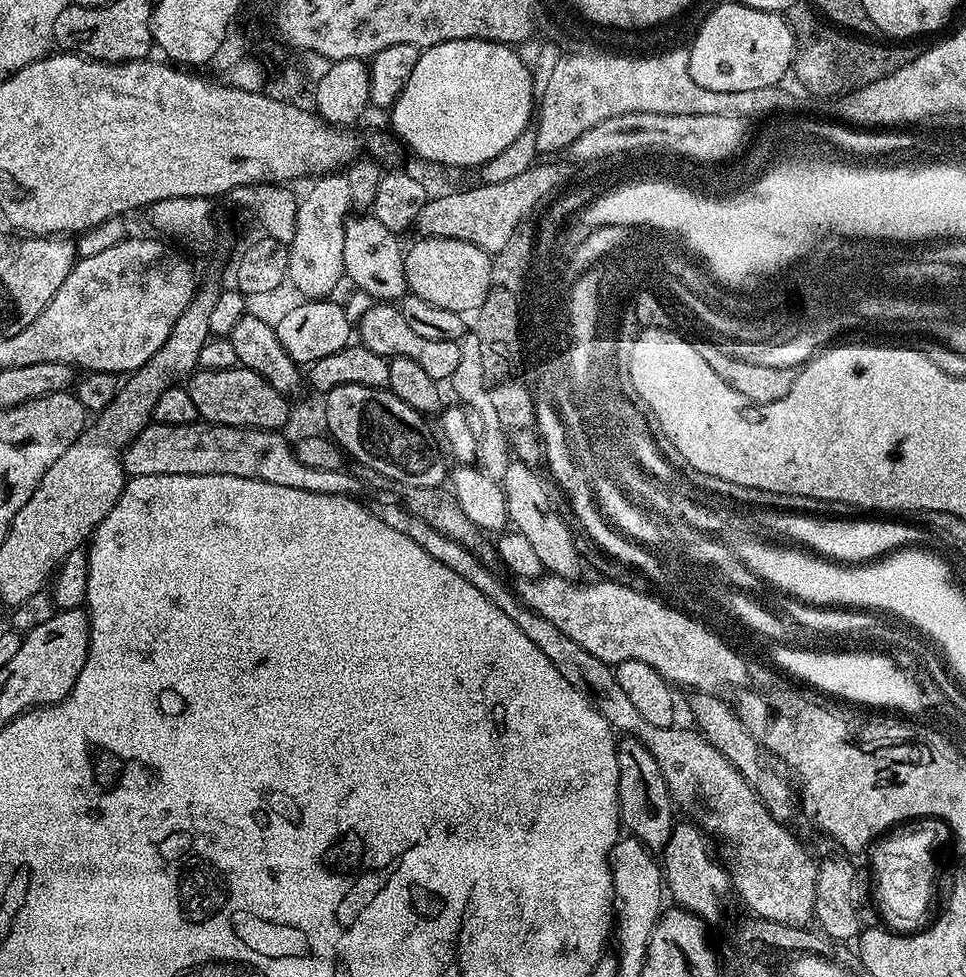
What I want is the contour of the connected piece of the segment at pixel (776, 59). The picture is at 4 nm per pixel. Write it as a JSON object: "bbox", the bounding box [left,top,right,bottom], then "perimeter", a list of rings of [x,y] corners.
{"bbox":[691,2,789,90],"perimeter":[[[736,2],[718,5],[699,23],[702,31],[691,51],[691,71],[700,84],[708,84],[708,88],[762,90],[762,86],[779,85],[780,79],[789,75],[789,32],[783,15],[754,10],[743,2]]]}

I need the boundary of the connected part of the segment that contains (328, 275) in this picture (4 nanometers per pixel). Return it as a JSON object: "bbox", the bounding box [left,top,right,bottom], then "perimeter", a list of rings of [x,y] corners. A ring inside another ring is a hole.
{"bbox":[288,174,353,298],"perimeter":[[[325,174],[311,181],[312,189],[299,197],[294,238],[288,246],[288,280],[294,282],[305,298],[328,298],[345,279],[342,262],[344,222],[353,207],[350,182],[344,174]]]}

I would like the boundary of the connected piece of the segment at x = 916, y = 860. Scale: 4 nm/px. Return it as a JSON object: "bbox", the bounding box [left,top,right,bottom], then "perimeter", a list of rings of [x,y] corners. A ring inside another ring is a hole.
{"bbox":[874,832,936,933],"perimeter":[[[904,832],[900,837],[889,835],[875,845],[880,857],[876,860],[876,901],[874,907],[883,923],[893,932],[903,933],[915,916],[924,916],[932,904],[932,883],[936,880],[936,848],[924,832]],[[900,851],[904,860],[887,860],[887,852]]]}

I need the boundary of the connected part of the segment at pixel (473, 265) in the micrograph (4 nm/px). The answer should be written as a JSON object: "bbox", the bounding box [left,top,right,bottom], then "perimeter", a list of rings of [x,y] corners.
{"bbox":[404,236,493,314],"perimeter":[[[426,236],[417,241],[417,244],[407,245],[404,253],[404,273],[409,293],[426,298],[426,302],[434,302],[434,306],[442,306],[446,310],[461,314],[479,313],[493,284],[489,253],[470,242],[454,238]]]}

